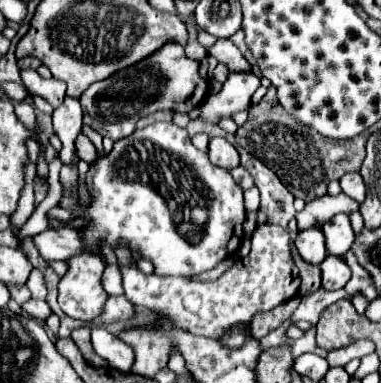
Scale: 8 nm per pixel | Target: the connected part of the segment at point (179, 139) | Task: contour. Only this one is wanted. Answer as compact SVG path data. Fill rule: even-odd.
M155 122L147 128L135 130L131 136L117 140L109 156L97 158L91 168L87 170L85 184L89 190L89 204L81 204L79 196L73 196L71 190L63 188L59 208L69 208L71 212L77 212L81 220L87 224L79 230L83 250L81 254L67 260L69 268L65 276L59 280L59 306L61 310L77 320L93 322L97 316L103 314L105 302L109 294L103 290L101 276L103 276L103 254L101 254L101 242L107 242L111 248L117 248L119 244L125 244L131 252L137 252L141 258L149 260L155 268L155 274L159 276L193 276L201 274L205 270L215 268L221 260L225 260L229 250L229 240L233 238L235 230L241 230L241 222L245 220L245 208L243 208L243 190L235 184L231 174L223 168L217 168L209 162L205 152L199 152L187 134L187 130L177 128L173 122ZM191 200L199 200L207 212L209 222L203 226L203 238L199 242L191 242L185 238L185 212L189 208Z

